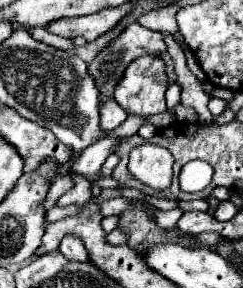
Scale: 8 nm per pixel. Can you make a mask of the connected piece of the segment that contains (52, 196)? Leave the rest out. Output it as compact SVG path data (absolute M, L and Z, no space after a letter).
M68 175L56 179L56 181L50 185L50 189L48 189L48 195L46 195L46 199L44 199L44 209L52 209L52 207L56 205L56 201L58 201L58 197L60 197L68 187L72 187L72 179L68 179Z

